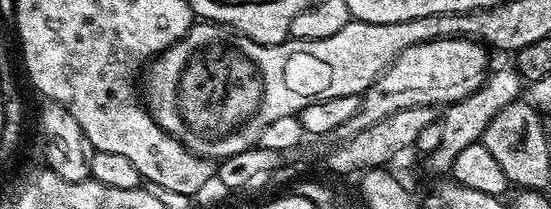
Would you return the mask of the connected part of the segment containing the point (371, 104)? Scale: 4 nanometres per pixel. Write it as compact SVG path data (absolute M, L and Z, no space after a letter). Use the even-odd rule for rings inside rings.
M444 37L411 45L361 94L358 111L346 123L329 133L329 142L340 144L346 139L354 138L358 131L364 131L366 127L378 123L386 114L393 114L406 107L447 107L460 102L483 85L490 69L487 52L489 50L483 42L466 37Z

